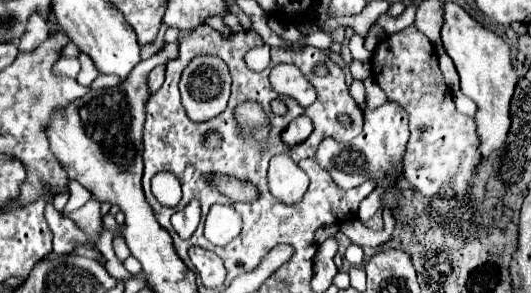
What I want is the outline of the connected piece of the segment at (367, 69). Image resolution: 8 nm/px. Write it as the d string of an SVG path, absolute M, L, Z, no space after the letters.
M351 60L351 62L349 62L349 70L351 70L353 78L357 78L357 80L365 80L365 78L371 76L371 64L369 64L369 62Z

